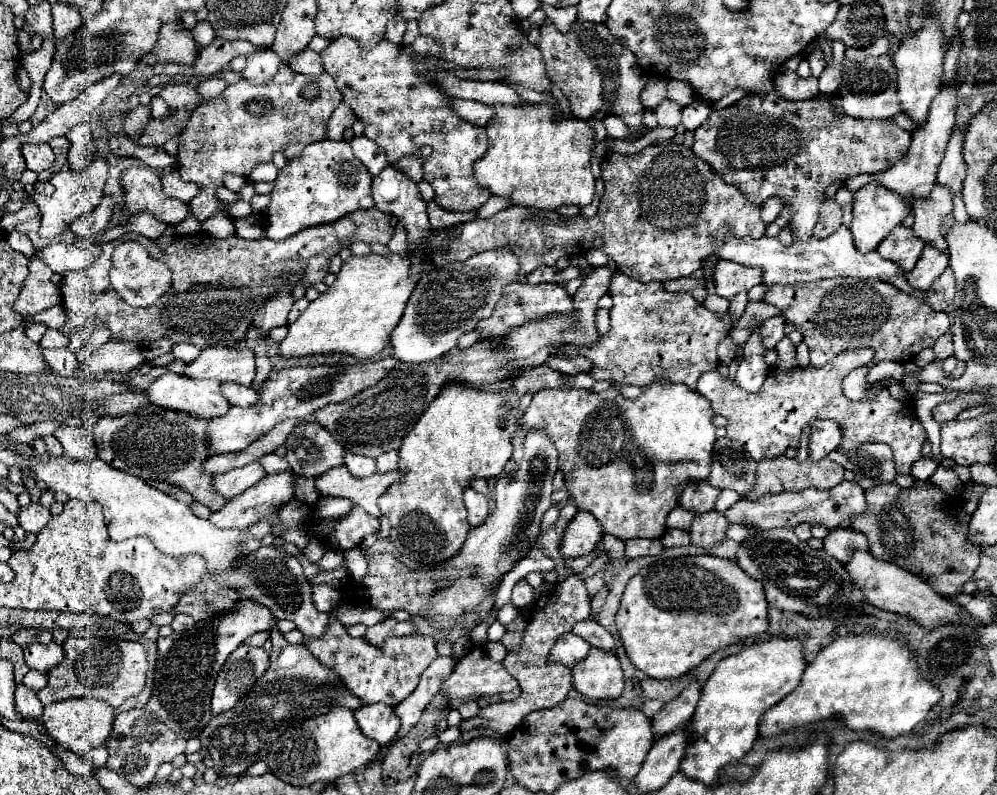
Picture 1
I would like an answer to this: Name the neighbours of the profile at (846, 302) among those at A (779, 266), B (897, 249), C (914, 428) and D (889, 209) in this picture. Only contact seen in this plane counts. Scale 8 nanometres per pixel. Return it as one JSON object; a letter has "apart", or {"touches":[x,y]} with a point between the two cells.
{"A":{"touches":[830,277]},"B":"apart","C":{"touches":[844,350]},"D":"apart"}

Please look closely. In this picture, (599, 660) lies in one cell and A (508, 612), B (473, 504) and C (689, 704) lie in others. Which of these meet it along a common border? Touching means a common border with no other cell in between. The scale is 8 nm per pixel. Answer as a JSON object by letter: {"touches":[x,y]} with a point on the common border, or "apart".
{"A":"apart","B":"apart","C":"apart"}

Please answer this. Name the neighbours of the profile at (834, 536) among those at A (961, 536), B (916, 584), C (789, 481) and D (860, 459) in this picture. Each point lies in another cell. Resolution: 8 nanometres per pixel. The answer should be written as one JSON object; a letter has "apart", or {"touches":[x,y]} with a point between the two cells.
{"A":{"touches":[863,533]},"B":{"touches":[852,553]},"C":"apart","D":"apart"}

